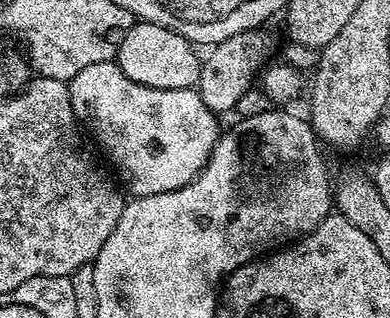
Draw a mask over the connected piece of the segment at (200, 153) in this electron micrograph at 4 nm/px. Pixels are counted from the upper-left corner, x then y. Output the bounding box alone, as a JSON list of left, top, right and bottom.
[68,60,220,197]

